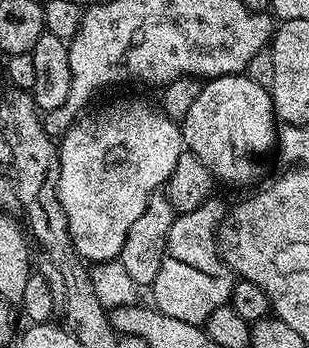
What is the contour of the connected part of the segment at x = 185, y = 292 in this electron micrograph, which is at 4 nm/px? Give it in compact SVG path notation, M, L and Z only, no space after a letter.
M213 197L198 205L198 209L190 213L177 215L176 220L170 225L166 253L162 257L162 269L158 269L158 277L154 277L150 288L153 299L151 302L157 311L166 313L166 317L178 317L178 321L190 321L202 325L210 317L210 313L214 313L214 309L225 306L231 300L234 272L224 262L224 256L218 246L218 235L212 232L219 225L220 218L222 223L225 215L226 207L224 211L223 201L219 197Z

